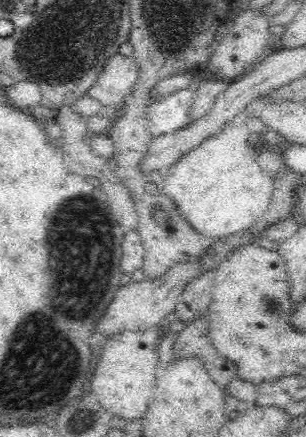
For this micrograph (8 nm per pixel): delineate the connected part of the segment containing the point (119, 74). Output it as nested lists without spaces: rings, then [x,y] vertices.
[[[121,54],[110,56],[106,63],[104,70],[87,90],[88,95],[103,106],[121,107],[137,82],[139,66],[133,56]]]

